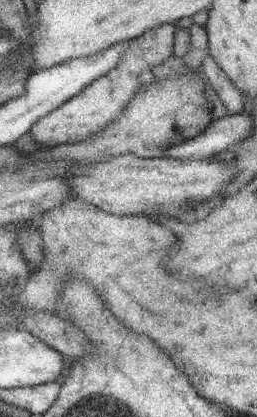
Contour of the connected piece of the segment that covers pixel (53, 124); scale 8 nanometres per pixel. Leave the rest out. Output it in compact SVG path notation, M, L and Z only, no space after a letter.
M164 23L144 31L143 35L140 35L128 46L128 51L116 63L116 67L112 67L110 71L106 71L98 79L90 81L86 87L83 87L57 109L38 118L27 131L30 133L32 141L36 145L47 146L71 144L80 140L84 141L88 136L96 134L104 126L108 126L108 122L112 122L120 116L123 108L132 100L132 96L138 92L138 88L143 85L139 79L140 73L146 70L151 71L152 67L163 63L172 55L174 29L174 24Z

